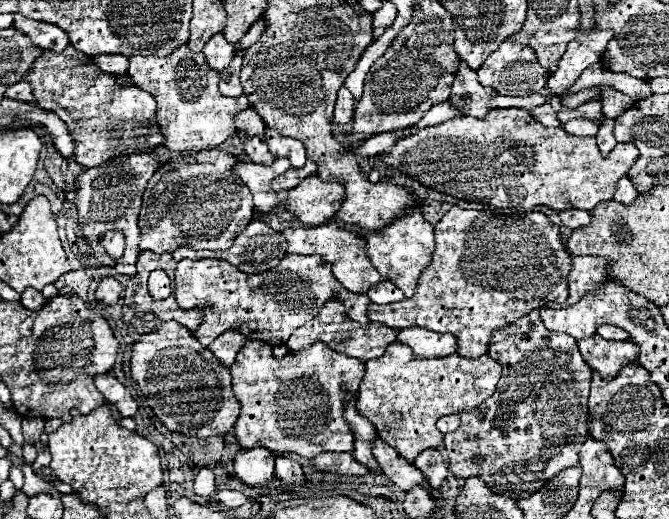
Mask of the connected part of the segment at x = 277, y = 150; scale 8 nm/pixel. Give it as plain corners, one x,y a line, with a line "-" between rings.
266,130
266,142
268,142
272,158
288,158
292,168
302,168
306,152
298,140
284,138
278,132
274,134
274,130

